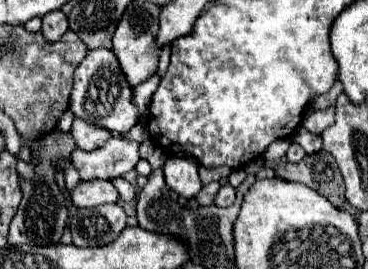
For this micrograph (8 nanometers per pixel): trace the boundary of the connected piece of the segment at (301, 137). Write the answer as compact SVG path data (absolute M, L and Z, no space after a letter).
M298 127L294 131L294 137L292 137L306 153L316 153L322 149L322 137L320 135L312 135L308 133L304 127Z

